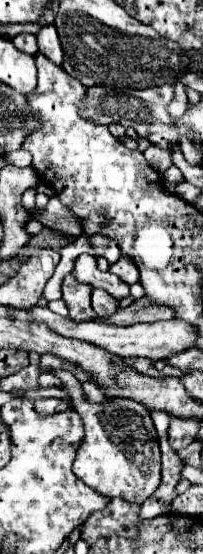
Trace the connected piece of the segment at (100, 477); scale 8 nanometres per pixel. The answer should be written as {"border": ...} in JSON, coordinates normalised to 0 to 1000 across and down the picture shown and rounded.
{"border":[[[350,670],[256,673],[291,681],[310,702],[350,713],[350,724],[369,727],[369,742],[399,749],[419,767],[419,792],[379,814],[360,854],[419,875],[438,875],[448,883],[468,883],[488,894],[527,901],[596,897],[645,908],[685,908],[685,912],[714,908],[793,872],[793,814],[783,814],[773,778],[754,771],[734,742],[675,727],[675,738],[567,742],[547,735],[547,745],[527,745],[527,735],[507,738],[507,731],[448,731],[419,720],[399,691]]]}

